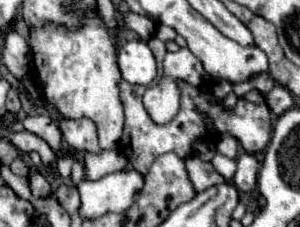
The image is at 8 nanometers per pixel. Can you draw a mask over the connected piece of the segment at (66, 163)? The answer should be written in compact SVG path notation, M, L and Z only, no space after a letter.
M57 157L54 160L60 175L64 178L70 178L72 172L73 159L70 157Z

